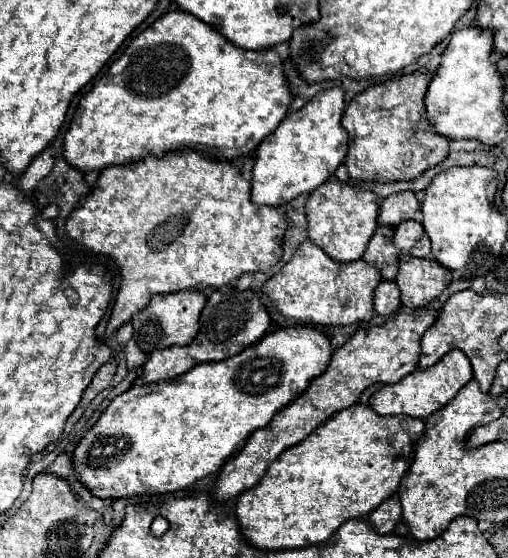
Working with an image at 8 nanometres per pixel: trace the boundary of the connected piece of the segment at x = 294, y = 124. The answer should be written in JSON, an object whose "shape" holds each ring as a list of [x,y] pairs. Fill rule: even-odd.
{"shape":[[[333,87],[317,93],[299,111],[289,113],[275,133],[267,135],[257,149],[257,163],[251,179],[251,199],[255,205],[283,207],[301,193],[311,193],[325,183],[347,157],[347,131],[341,125],[345,111],[345,91]]]}

